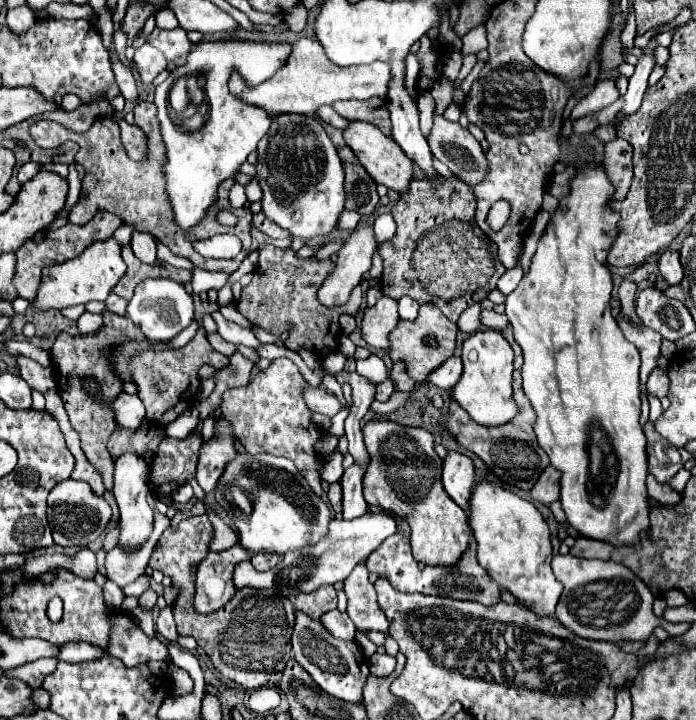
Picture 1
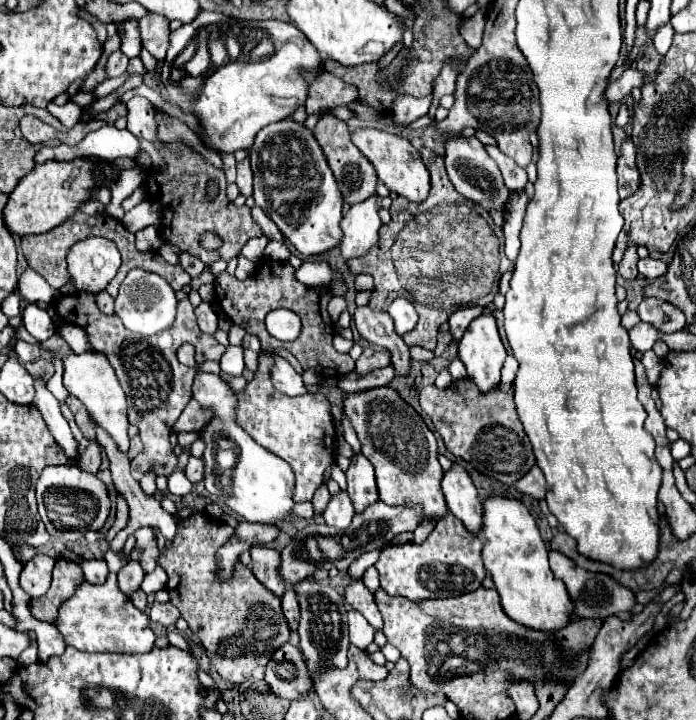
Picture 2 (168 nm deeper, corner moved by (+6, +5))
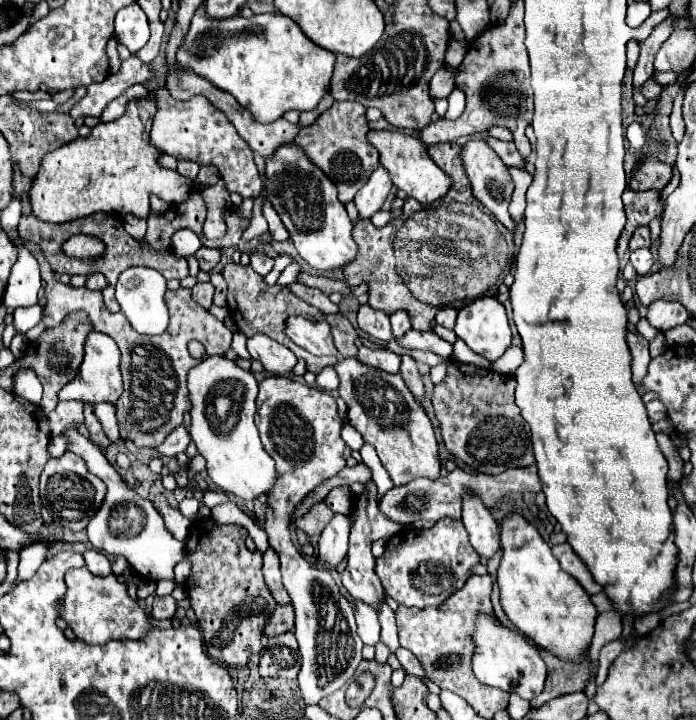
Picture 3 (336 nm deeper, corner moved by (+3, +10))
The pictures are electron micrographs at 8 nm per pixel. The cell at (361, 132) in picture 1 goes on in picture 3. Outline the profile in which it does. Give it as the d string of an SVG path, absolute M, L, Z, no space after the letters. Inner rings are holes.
M371 130L367 138L377 148L379 162L389 170L395 188L403 190L421 204L431 204L435 200L441 200L449 192L451 178L433 162L433 158L427 154L427 146L419 142L415 136L391 130Z

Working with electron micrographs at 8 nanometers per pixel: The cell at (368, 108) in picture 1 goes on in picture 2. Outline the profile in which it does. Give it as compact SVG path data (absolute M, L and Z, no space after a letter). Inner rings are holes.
M324 73L320 79L316 79L310 87L310 95L306 99L306 111L308 115L316 113L318 109L336 107L336 105L348 105L350 101L358 99L358 89L350 83L344 83L332 73Z

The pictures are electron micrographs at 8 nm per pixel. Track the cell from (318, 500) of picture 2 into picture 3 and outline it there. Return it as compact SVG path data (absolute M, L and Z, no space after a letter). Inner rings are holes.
M319 502L315 506L311 506L301 518L295 520L295 526L299 530L303 530L309 536L317 536L321 534L321 530L333 520L333 512L329 516L329 506L325 502Z

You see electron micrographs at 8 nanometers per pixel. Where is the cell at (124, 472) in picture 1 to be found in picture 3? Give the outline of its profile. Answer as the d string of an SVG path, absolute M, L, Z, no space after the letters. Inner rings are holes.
M90 332L85 342L85 358L81 364L79 374L75 376L73 382L63 386L59 390L59 400L83 400L83 402L111 402L115 404L117 398L123 392L123 382L121 382L121 352L119 346L113 338L101 332Z

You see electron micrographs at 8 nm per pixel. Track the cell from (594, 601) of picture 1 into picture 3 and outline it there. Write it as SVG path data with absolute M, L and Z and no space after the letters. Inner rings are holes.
M569 544L553 546L553 556L559 560L561 568L563 568L565 572L569 572L589 594L601 592L601 586L593 580L593 576L589 574L587 566L581 562L581 558L577 558L577 554L573 552L573 548L571 548Z

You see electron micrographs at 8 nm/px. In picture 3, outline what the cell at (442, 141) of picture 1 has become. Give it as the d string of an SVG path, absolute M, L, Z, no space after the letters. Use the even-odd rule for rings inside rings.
M469 140L463 148L463 166L465 172L471 180L471 188L473 188L473 196L509 230L515 232L517 226L509 214L509 202L511 202L511 194L513 194L513 180L511 174L507 170L507 166L501 162L501 158L493 152L493 148L489 148L487 142L483 140Z

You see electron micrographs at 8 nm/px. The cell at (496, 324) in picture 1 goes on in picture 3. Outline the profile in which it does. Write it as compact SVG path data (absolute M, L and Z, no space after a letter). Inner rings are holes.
M447 306L447 308L441 308L437 314L435 314L435 322L445 326L445 328L453 328L455 326L455 318L457 318L457 310L453 306Z

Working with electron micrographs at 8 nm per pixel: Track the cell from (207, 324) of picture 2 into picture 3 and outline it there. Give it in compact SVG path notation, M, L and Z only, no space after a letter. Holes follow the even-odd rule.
M197 282L193 286L193 300L197 304L201 304L203 308L209 308L213 304L213 292L215 292L215 288L211 282Z

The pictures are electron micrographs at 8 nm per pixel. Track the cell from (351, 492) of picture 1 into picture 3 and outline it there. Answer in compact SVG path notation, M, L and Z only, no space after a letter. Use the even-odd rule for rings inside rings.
M335 514L331 524L319 538L319 550L315 554L317 570L335 570L347 554L349 544L349 518Z

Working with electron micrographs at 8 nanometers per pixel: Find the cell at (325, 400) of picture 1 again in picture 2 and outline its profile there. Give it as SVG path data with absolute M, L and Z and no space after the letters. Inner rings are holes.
M276 357L276 363L272 367L272 383L278 391L286 393L286 395L306 395L308 389L304 387L302 377L292 369L292 365L288 365L288 361L284 361L282 357Z

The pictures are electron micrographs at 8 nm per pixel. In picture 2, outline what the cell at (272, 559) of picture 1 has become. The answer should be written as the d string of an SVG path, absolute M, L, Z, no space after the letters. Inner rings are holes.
M254 545L250 549L250 557L252 557L252 573L260 579L260 583L270 589L276 595L282 595L284 591L284 583L276 573L276 567L280 563L280 553L272 547L264 547L264 545Z

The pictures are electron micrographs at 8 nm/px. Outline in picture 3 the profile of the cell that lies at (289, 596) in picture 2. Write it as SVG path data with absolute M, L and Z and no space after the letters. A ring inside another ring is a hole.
M287 604L287 606L277 606L275 612L271 614L269 622L265 624L263 636L269 638L269 636L275 636L275 634L289 632L291 628L293 628L293 608L291 608L291 604Z

